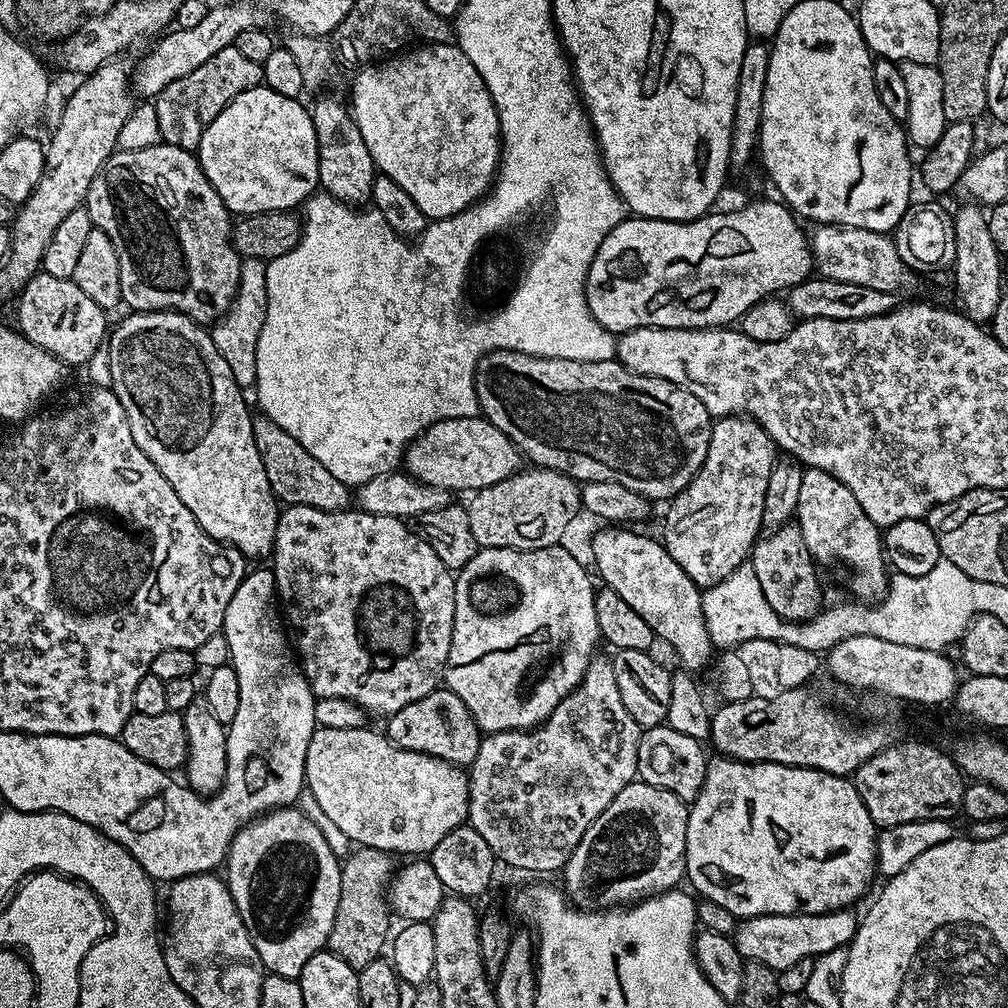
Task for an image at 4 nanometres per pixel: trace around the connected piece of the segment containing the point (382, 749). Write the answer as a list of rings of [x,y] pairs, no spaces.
[[[370,726],[346,729],[328,729],[317,727],[316,732],[310,738],[310,746],[306,750],[306,762],[304,763],[304,782],[306,790],[314,794],[314,800],[322,806],[323,812],[330,817],[346,834],[346,838],[353,845],[365,848],[377,848],[389,854],[396,852],[416,852],[412,854],[430,854],[450,830],[461,827],[468,819],[468,773],[463,767],[444,761],[442,758],[434,758],[430,754],[422,754],[414,750],[400,748],[388,739],[383,731],[375,732]]]

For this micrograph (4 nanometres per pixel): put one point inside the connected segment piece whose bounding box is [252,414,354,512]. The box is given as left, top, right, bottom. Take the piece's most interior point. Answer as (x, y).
(296, 477)

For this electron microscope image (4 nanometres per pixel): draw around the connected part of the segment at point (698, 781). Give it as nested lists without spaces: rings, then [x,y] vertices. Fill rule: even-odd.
[[[667,723],[656,728],[645,728],[641,731],[638,742],[638,766],[636,775],[650,786],[658,786],[662,790],[670,790],[679,800],[691,802],[698,798],[702,790],[702,782],[708,773],[710,756],[704,753],[699,739],[690,734],[682,734],[668,727]]]

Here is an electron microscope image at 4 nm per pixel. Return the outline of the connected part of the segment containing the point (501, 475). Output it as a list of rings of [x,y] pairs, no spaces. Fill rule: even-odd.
[[[479,415],[450,418],[432,424],[408,445],[402,464],[409,476],[423,484],[445,488],[450,494],[472,494],[477,489],[510,478],[521,467],[522,457],[516,444],[510,442],[498,426]]]

